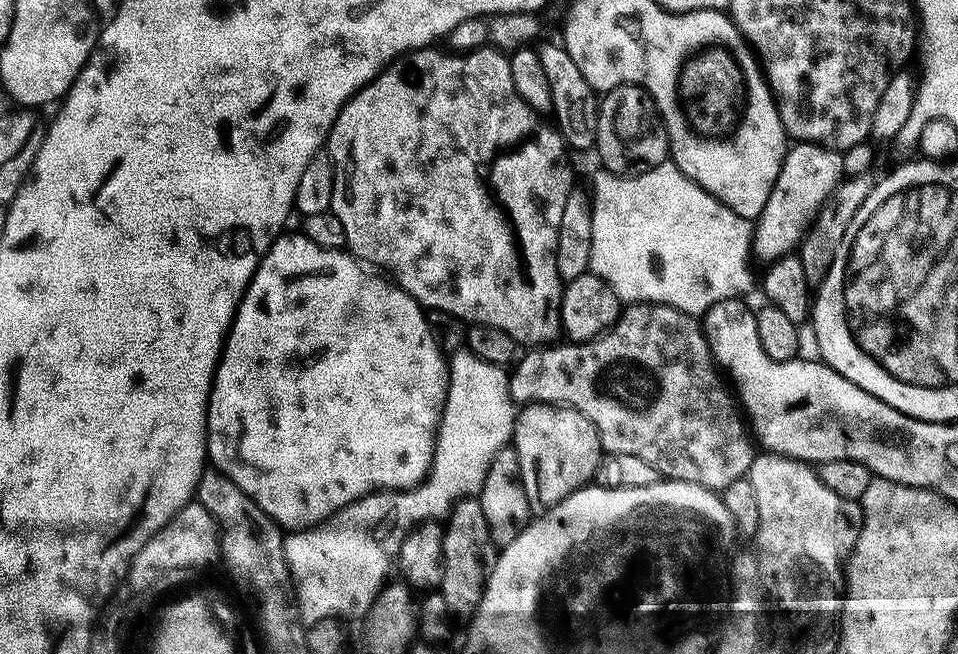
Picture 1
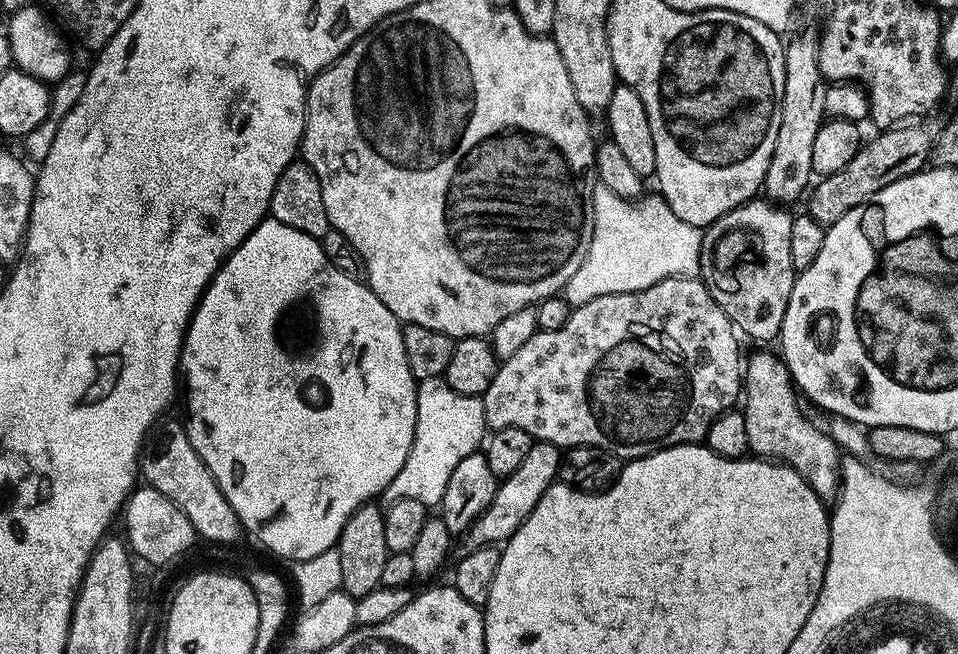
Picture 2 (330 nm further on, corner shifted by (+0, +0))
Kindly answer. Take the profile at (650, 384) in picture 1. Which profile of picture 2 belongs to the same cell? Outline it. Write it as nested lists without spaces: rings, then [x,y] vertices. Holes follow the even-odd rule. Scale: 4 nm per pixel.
[[[671,276],[646,290],[637,292],[619,292],[594,298],[585,304],[575,305],[569,311],[566,322],[558,326],[558,330],[542,332],[537,330],[528,342],[516,354],[503,361],[497,367],[490,386],[484,391],[484,423],[489,429],[517,428],[526,430],[533,441],[555,444],[561,450],[586,447],[601,448],[625,461],[638,460],[641,456],[649,456],[652,452],[660,452],[663,448],[673,448],[676,444],[694,444],[703,441],[708,434],[709,426],[723,412],[729,411],[732,404],[742,396],[742,356],[740,360],[740,344],[736,341],[737,329],[732,320],[724,313],[722,306],[714,302],[710,290],[706,290],[704,281],[691,276]]]

